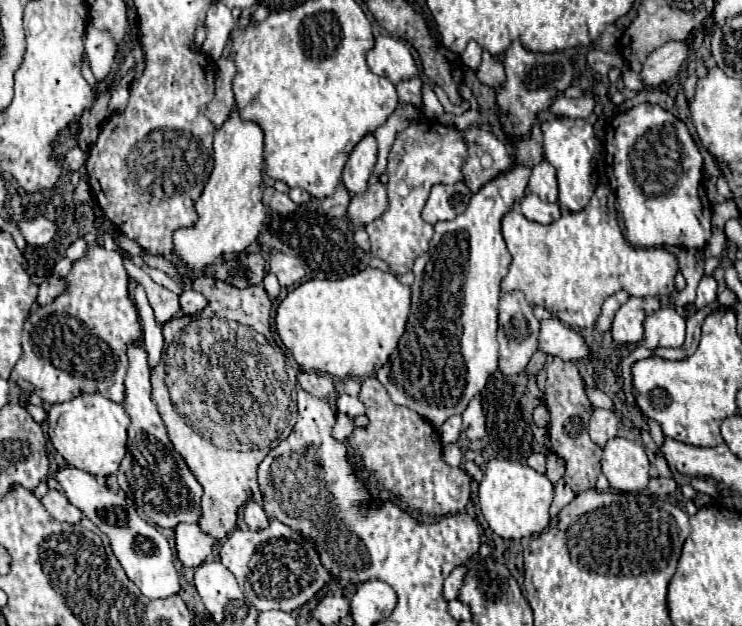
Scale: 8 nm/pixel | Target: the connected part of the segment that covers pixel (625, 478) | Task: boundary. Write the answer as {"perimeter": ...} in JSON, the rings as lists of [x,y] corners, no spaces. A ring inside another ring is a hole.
{"perimeter":[[[613,438],[603,448],[601,456],[603,476],[609,480],[611,488],[619,492],[637,494],[649,484],[649,460],[643,446],[627,440]]]}

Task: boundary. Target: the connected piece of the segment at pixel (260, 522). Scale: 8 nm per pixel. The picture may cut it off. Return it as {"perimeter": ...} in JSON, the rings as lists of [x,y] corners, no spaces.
{"perimeter":[[[249,500],[245,504],[245,512],[243,512],[243,518],[245,518],[245,524],[251,528],[251,530],[261,530],[269,524],[267,516],[265,516],[265,510],[261,504]]]}

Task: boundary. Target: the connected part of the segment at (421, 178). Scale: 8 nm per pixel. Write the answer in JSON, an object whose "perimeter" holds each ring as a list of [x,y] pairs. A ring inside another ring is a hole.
{"perimeter":[[[423,122],[423,124],[411,124],[405,130],[397,132],[395,144],[389,152],[389,164],[387,164],[387,170],[385,170],[385,174],[389,176],[389,182],[387,182],[389,208],[377,220],[373,220],[371,224],[365,226],[365,230],[371,238],[371,254],[385,260],[389,264],[391,272],[395,272],[395,274],[409,272],[415,258],[429,250],[429,240],[433,236],[433,226],[427,224],[421,218],[421,210],[425,206],[429,190],[435,184],[455,184],[463,178],[461,176],[461,166],[463,166],[465,158],[467,158],[467,146],[461,138],[461,132],[455,130],[455,128],[449,128],[449,126],[443,126],[443,124],[437,124],[437,122]]]}

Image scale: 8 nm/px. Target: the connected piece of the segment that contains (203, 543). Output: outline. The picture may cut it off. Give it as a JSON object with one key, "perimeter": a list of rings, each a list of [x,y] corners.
{"perimeter":[[[179,524],[175,528],[175,546],[179,560],[185,566],[199,566],[211,556],[215,540],[205,534],[199,524]]]}

